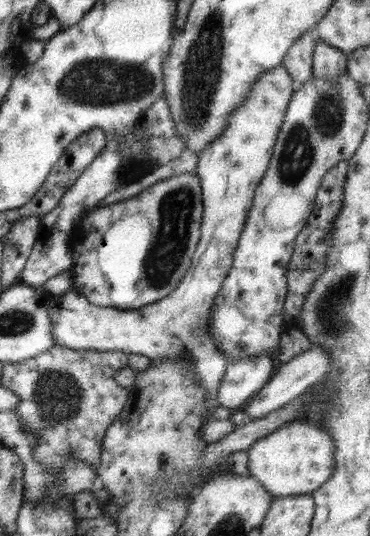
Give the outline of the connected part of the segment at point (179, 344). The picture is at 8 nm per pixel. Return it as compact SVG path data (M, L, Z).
M283 64L262 73L250 88L245 102L228 118L225 130L211 144L208 144L198 154L198 165L195 169L201 191L203 191L203 218L201 234L197 248L193 254L191 267L183 275L176 289L161 300L146 304L142 309L119 309L116 306L97 306L85 298L80 291L72 287L62 295L50 297L49 314L53 324L53 337L57 345L74 351L124 352L146 356L152 365L158 364L164 358L186 356L190 371L196 374L196 380L206 390L206 408L211 410L218 406L218 388L226 371L228 360L222 355L216 338L211 334L209 318L212 315L217 293L222 289L225 277L233 265L233 253L237 246L241 230L247 221L252 206L253 196L262 176L267 172L272 152L279 134L285 111L295 92L295 81Z

